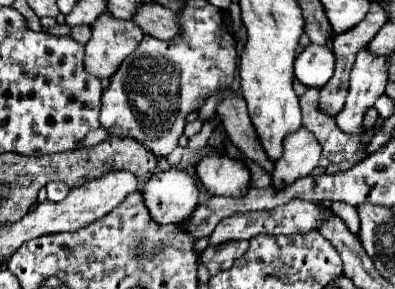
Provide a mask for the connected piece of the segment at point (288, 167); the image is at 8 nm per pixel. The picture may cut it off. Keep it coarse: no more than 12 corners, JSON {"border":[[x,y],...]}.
{"border":[[307,128],[285,138],[273,188],[309,176],[319,166],[319,142]]}

